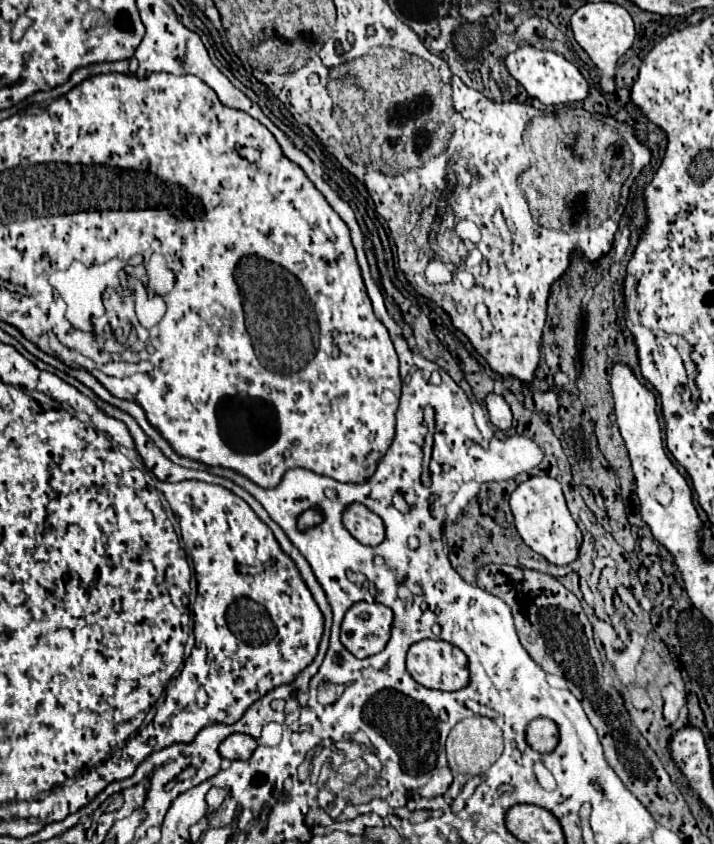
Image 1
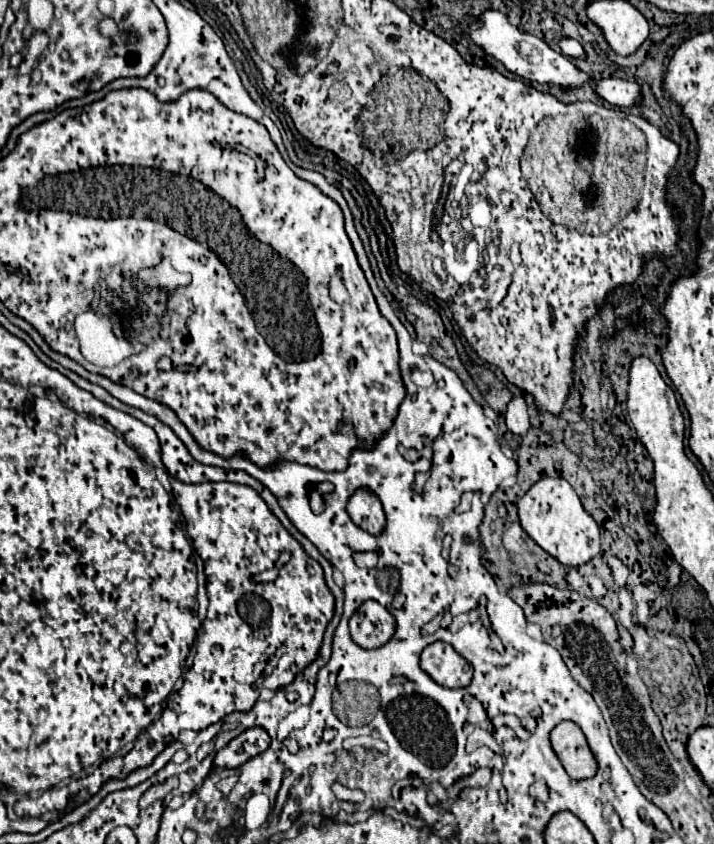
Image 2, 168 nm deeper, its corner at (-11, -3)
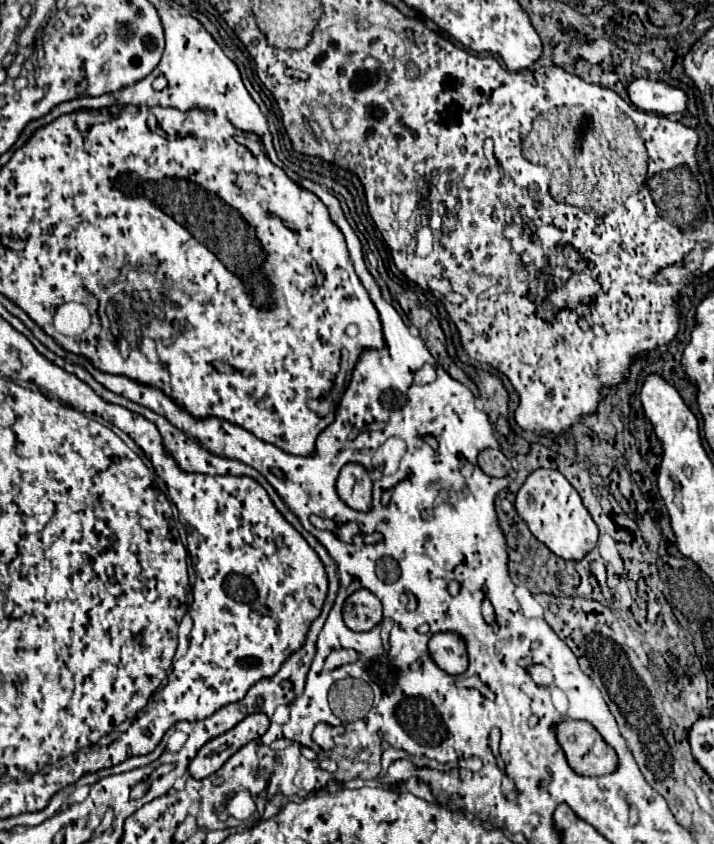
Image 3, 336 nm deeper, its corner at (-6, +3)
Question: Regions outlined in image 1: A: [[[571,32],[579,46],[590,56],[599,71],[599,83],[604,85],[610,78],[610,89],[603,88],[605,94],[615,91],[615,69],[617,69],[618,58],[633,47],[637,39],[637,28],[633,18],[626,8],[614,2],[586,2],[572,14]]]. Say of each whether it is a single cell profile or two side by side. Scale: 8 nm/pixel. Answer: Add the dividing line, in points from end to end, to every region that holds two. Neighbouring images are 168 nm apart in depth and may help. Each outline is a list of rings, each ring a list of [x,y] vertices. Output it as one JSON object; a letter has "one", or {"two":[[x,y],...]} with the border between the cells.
{"A":"one"}

